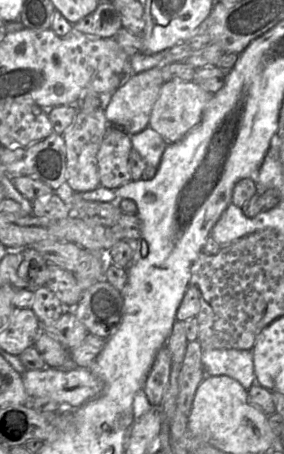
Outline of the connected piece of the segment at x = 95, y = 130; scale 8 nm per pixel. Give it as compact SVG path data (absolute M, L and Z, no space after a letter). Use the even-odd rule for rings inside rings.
M104 108L90 113L78 111L73 122L62 134L66 156L66 182L75 193L92 191L100 186L97 154L109 123Z

